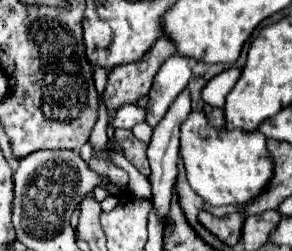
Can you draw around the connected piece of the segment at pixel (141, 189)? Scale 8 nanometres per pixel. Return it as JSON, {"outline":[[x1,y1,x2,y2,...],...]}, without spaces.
{"outline":[[110,152,110,158,112,158,114,164,118,164,120,168,124,168,124,170,130,174,130,178,132,178,132,194,138,196,138,198,150,200,150,198,152,198,152,192,150,192,150,182,148,182,148,178,146,178,134,164,130,164,124,156,120,156,120,154,116,154,116,152]]}

